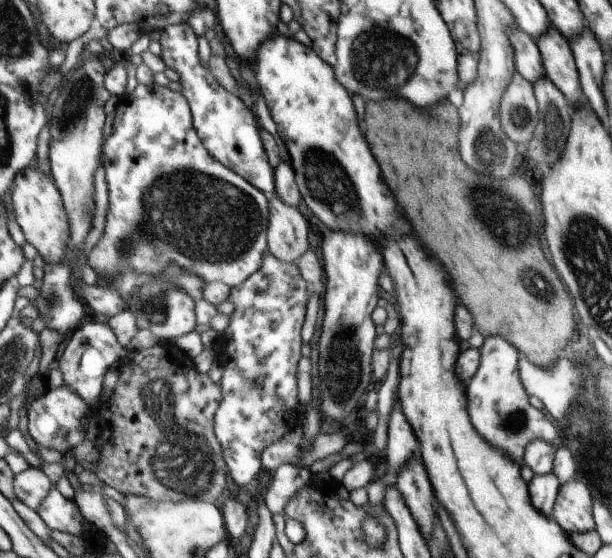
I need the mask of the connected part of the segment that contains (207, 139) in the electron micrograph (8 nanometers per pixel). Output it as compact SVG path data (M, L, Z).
M187 23L170 24L160 32L161 57L167 67L172 68L181 78L181 94L190 106L192 122L206 151L217 161L246 179L257 190L275 194L274 168L269 164L261 140L259 128L251 110L230 92L227 92L210 71L199 64L197 37Z

